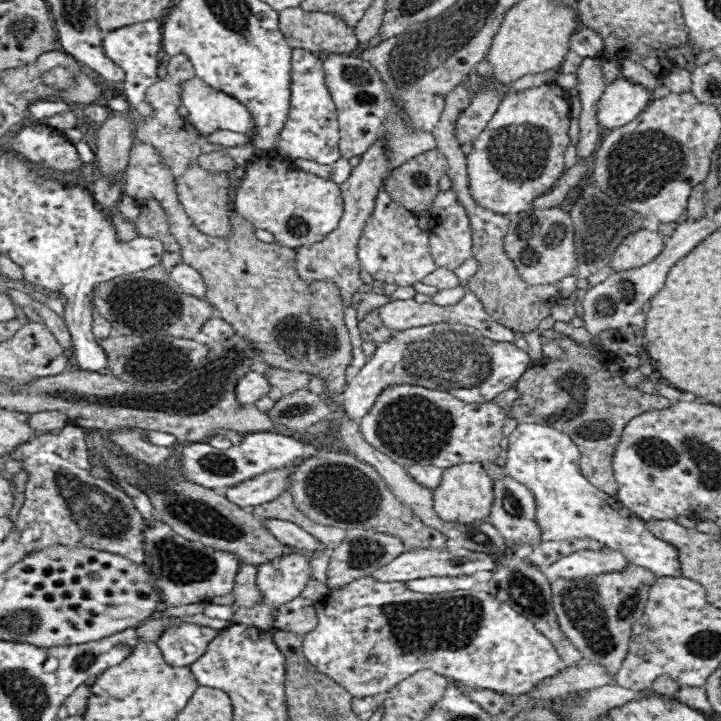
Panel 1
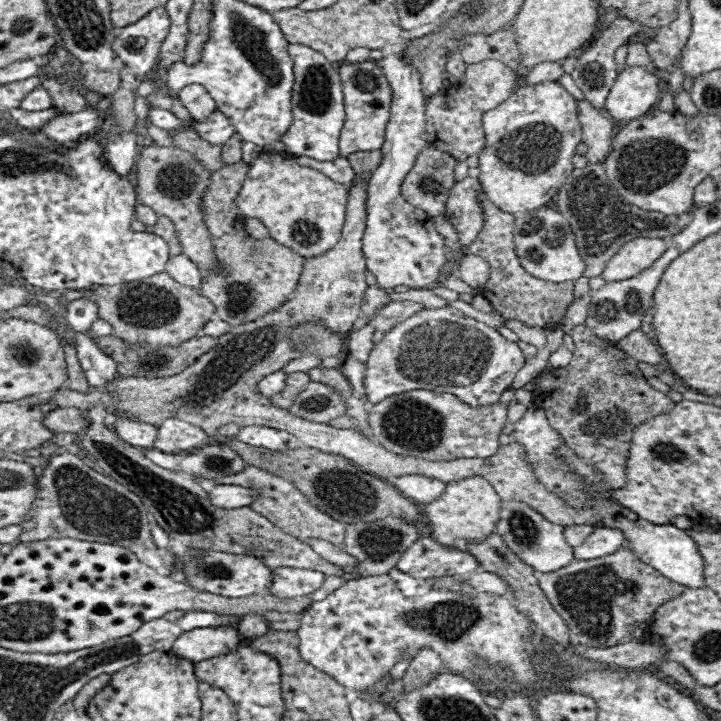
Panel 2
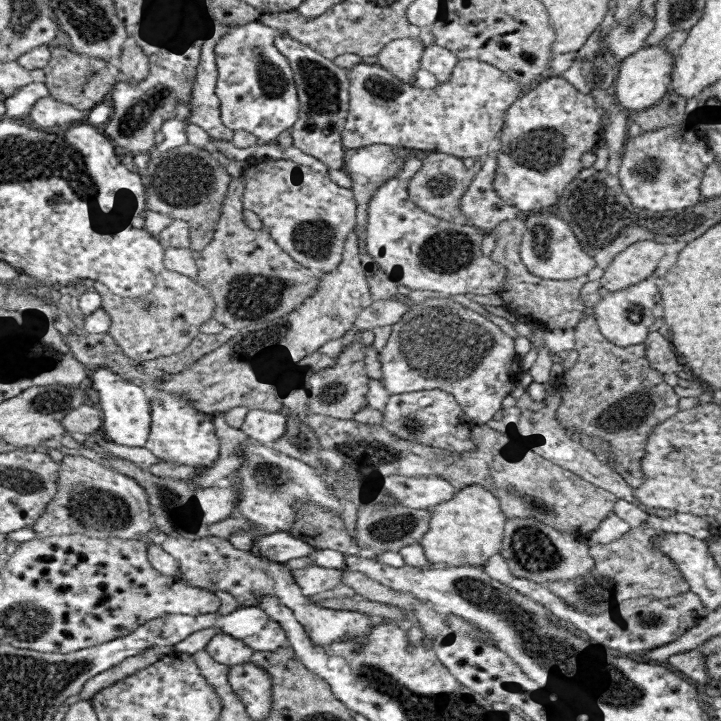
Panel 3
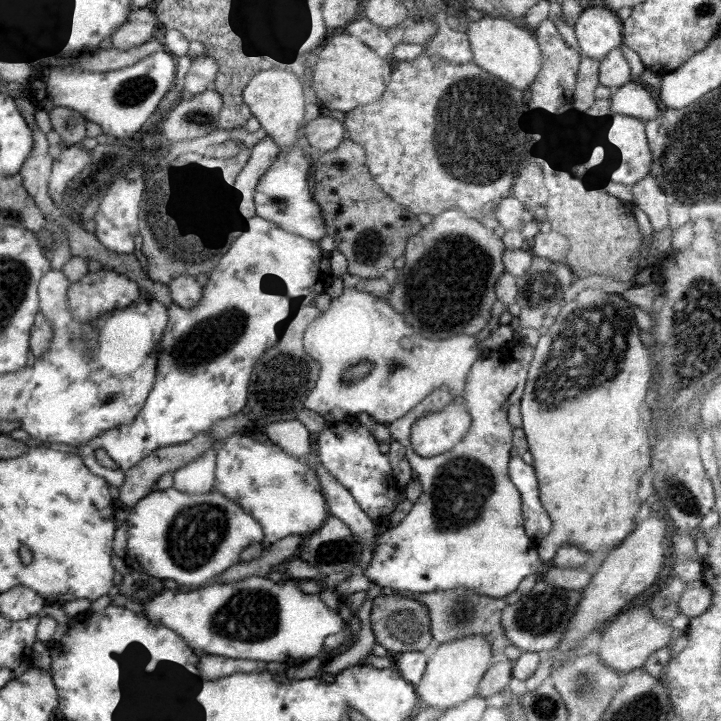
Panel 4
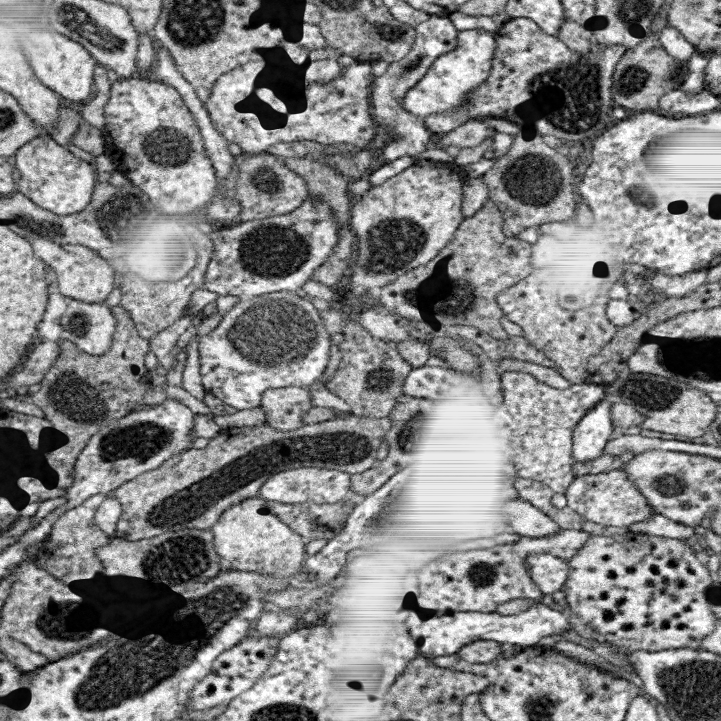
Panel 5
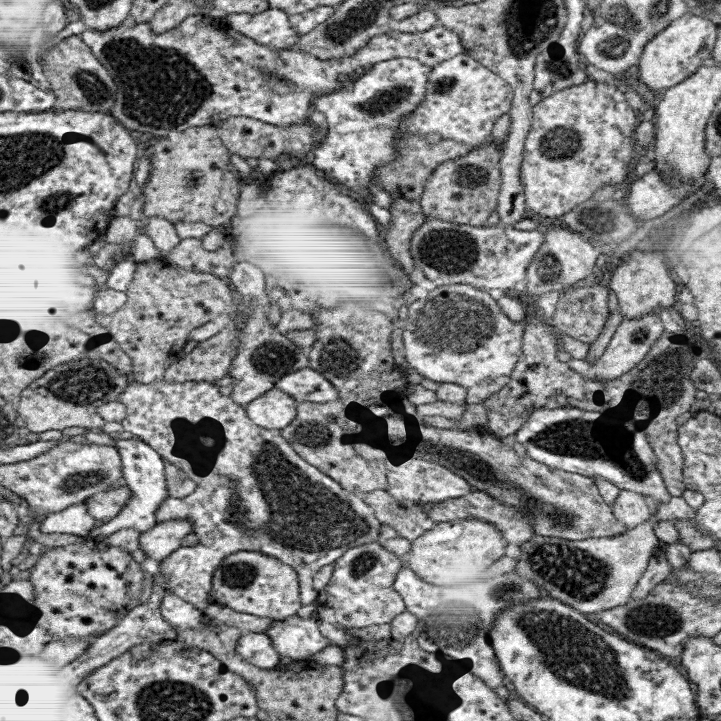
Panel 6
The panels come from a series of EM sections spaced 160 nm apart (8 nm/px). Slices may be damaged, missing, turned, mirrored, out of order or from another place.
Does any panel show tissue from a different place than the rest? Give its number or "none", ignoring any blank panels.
4

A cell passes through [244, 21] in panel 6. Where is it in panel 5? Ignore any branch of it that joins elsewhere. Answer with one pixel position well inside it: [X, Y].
[410, 137]

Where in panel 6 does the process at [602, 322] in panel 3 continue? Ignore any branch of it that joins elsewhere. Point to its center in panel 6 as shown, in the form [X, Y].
[630, 341]

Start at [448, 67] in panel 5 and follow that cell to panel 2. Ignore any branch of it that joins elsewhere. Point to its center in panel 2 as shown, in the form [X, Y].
[244, 66]

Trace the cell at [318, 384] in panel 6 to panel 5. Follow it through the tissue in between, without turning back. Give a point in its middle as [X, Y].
[437, 383]

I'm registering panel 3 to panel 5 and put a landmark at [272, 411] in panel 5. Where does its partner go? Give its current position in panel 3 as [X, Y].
[448, 411]

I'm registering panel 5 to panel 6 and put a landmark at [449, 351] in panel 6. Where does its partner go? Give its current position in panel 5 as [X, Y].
[271, 351]

